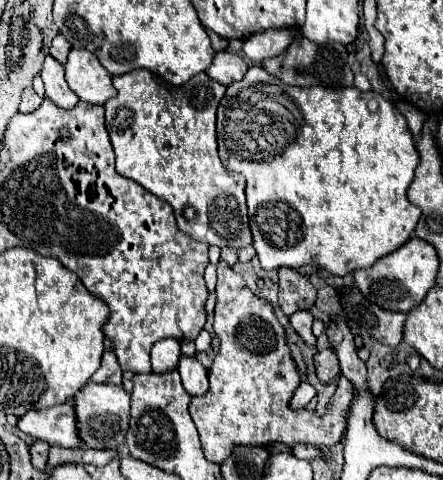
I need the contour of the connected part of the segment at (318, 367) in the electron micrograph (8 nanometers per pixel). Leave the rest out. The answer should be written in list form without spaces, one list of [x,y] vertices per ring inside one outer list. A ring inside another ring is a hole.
[[[333,349],[319,351],[313,357],[313,361],[315,361],[315,371],[317,371],[317,377],[321,383],[335,381],[335,377],[339,375],[339,361],[337,361],[337,355]]]

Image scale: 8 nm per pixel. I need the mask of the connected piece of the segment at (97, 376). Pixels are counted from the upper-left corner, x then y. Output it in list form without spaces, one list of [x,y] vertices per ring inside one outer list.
[[[105,351],[101,357],[101,367],[91,377],[93,383],[111,383],[121,385],[121,367],[117,363],[117,357],[113,351]]]

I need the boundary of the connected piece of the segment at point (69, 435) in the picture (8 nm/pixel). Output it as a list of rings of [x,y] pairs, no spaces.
[[[73,401],[41,411],[31,409],[27,411],[27,415],[19,419],[17,427],[33,439],[47,441],[49,445],[59,445],[67,449],[83,447],[83,441],[79,441],[79,431],[75,425]]]

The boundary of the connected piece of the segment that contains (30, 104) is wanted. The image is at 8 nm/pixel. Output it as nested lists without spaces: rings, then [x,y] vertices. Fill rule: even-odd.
[[[27,87],[23,91],[23,99],[21,99],[21,105],[19,105],[19,113],[33,113],[39,105],[41,105],[41,97],[33,91],[33,87]]]

